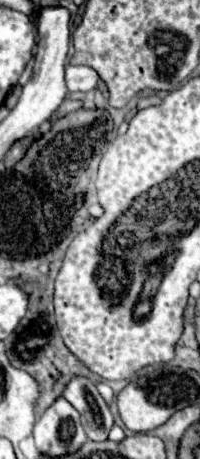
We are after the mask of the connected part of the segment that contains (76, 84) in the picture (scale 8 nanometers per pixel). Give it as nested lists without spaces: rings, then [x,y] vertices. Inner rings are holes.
[[[69,64],[65,70],[65,80],[67,80],[67,88],[71,92],[77,92],[77,90],[91,92],[99,82],[99,74],[89,66],[71,66]]]

